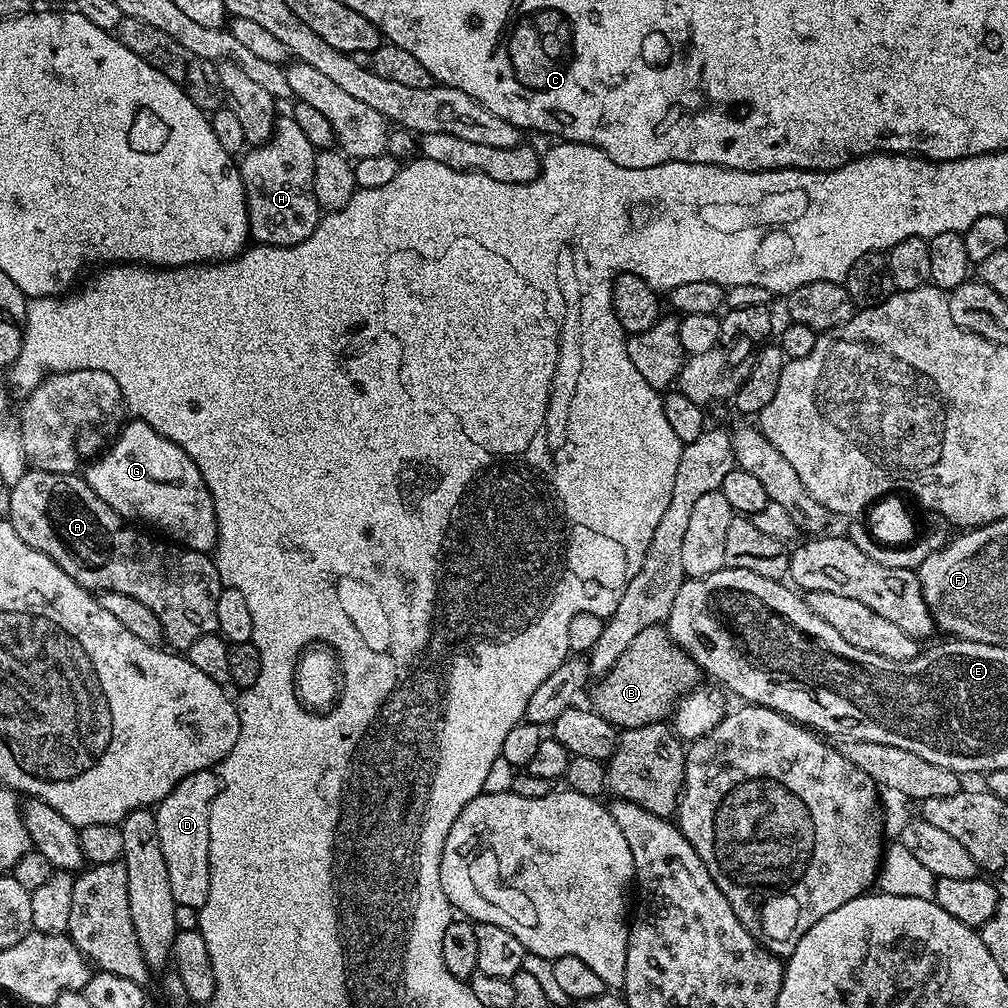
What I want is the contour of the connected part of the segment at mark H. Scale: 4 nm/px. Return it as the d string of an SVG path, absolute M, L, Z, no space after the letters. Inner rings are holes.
M284 114L277 119L267 142L249 147L239 157L238 167L248 207L248 234L256 244L271 244L274 248L294 246L314 234L322 215L312 185L317 151L306 134L302 134L298 122Z

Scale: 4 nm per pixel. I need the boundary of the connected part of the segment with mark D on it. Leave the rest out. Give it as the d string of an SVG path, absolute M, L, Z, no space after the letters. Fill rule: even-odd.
M215 771L195 772L182 778L154 808L158 842L162 842L162 858L166 858L166 870L170 873L170 891L181 909L198 910L210 890L210 806L219 792L220 777Z

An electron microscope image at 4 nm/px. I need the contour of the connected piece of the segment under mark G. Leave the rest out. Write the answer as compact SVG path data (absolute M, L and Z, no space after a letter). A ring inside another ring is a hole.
M129 419L119 436L83 469L82 475L90 490L122 519L169 532L175 543L195 552L211 553L215 549L214 502L198 466L146 422Z

